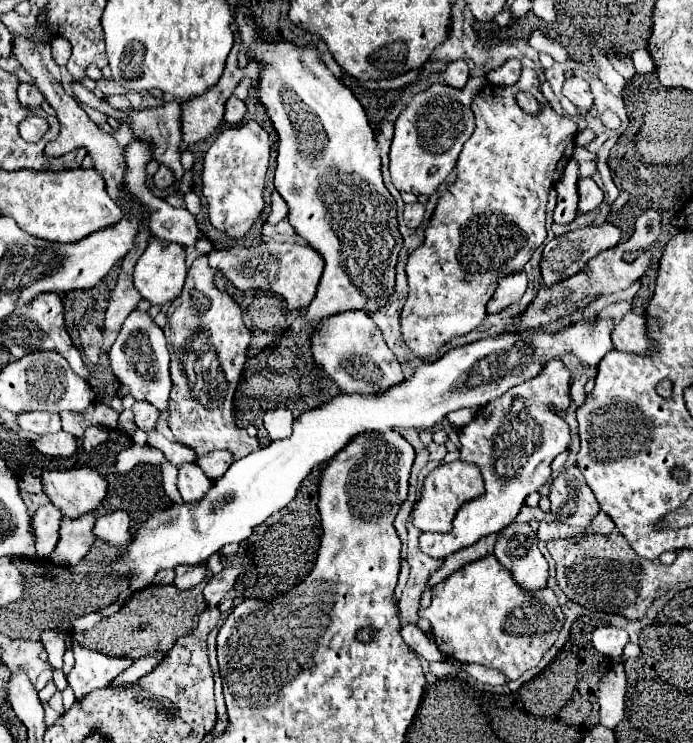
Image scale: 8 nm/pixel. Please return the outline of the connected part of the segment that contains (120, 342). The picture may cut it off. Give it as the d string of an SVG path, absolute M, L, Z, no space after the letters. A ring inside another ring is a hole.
M132 312L118 332L116 342L110 346L110 364L122 386L130 390L134 400L146 400L160 412L168 412L168 398L172 390L170 380L170 354L166 348L164 332L152 322L146 312Z

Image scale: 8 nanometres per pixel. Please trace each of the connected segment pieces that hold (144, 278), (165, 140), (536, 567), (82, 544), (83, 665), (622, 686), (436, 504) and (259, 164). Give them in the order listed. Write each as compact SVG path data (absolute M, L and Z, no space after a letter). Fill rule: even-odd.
M152 238L144 254L134 266L134 286L140 292L144 300L150 304L164 306L166 302L172 302L184 288L186 278L186 264L184 264L184 248L180 244L170 244L160 238Z
M72 82L72 90L74 90L74 96L88 104L90 108L96 108L100 112L104 112L106 116L112 116L112 118L120 118L124 120L130 130L132 130L132 136L138 138L138 140L144 140L150 144L152 148L152 160L160 162L160 164L166 164L168 168L172 168L172 172L176 180L180 180L184 174L184 168L180 164L180 152L178 152L178 146L182 144L182 136L180 136L180 104L178 102L168 102L164 106L156 106L156 108L148 108L148 110L118 110L118 108L112 108L104 98L96 98L86 86L82 86L80 82Z
M512 522L504 528L494 544L494 554L522 588L536 590L546 586L548 562L538 550L538 538L530 524Z
M84 514L80 518L64 518L60 526L60 542L52 552L52 562L60 566L78 564L92 548L96 536L92 532L96 522L94 514Z
M74 644L74 656L76 664L67 675L67 681L76 696L76 702L80 702L92 690L108 686L108 682L114 680L114 676L118 676L132 664L132 660L104 656L80 644Z
M613 662L609 673L602 676L598 690L600 704L600 724L602 726L618 726L625 717L625 694L627 677L622 663Z
M450 462L450 464L442 464L436 470L432 470L426 480L424 480L424 488L422 488L422 496L418 500L418 504L412 510L412 518L414 524L422 530L422 532L448 532L452 528L452 520L458 512L458 508L472 500L482 496L484 486L482 486L482 474L478 470L476 464L470 462Z
M246 122L240 126L224 128L204 154L202 194L208 202L208 218L218 230L230 234L232 238L242 238L264 210L263 190L270 146L270 134L260 124Z

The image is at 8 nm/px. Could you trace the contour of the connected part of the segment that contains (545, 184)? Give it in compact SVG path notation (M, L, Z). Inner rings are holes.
M522 68L520 80L512 86L486 84L472 100L476 128L460 150L460 158L456 162L458 176L438 198L436 210L424 230L424 242L408 256L406 262L410 292L400 318L402 336L422 358L438 354L438 350L452 338L476 330L486 318L486 302L492 298L498 278L520 272L546 238L544 216L548 192L560 180L568 158L574 154L574 136L578 132L572 118L556 114L546 102L548 100L540 92L538 72L532 68ZM518 90L534 94L544 104L544 110L538 116L530 116L520 110L514 100Z

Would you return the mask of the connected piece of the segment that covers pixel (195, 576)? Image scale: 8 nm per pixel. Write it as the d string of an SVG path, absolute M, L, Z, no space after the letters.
M198 564L198 566L192 566L192 568L176 568L174 584L180 590L188 590L188 588L200 584L204 580L204 574L206 574L206 564Z

